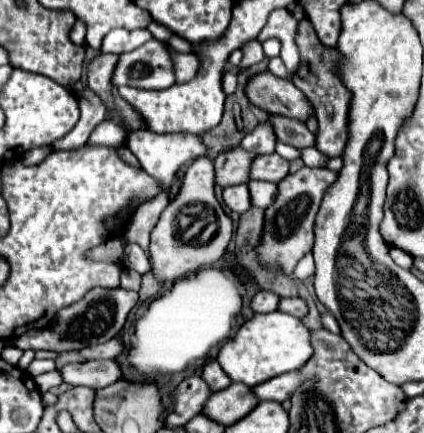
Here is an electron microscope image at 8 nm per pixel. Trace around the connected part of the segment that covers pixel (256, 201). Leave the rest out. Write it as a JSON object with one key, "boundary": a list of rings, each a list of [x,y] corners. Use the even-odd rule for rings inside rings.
{"boundary":[[[250,181],[248,183],[250,189],[250,199],[254,207],[270,207],[270,203],[274,203],[276,199],[276,185],[274,183],[266,183],[266,181]]]}

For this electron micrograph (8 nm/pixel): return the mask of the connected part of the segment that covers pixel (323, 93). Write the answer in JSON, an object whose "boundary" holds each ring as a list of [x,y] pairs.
{"boundary":[[[308,19],[300,21],[296,43],[298,43],[300,53],[302,53],[302,65],[296,71],[296,75],[292,77],[292,83],[306,95],[306,99],[314,107],[314,115],[318,119],[318,131],[316,131],[314,147],[326,157],[340,157],[340,153],[344,149],[344,143],[346,143],[350,91],[334,75],[336,53],[332,49],[326,49],[324,45],[320,45],[320,41],[318,41],[318,37],[316,37]]]}

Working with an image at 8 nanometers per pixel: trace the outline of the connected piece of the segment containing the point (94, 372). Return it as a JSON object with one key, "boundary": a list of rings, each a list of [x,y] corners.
{"boundary":[[[86,361],[70,363],[58,369],[64,383],[86,385],[90,389],[100,389],[116,383],[120,379],[120,367],[116,361]]]}

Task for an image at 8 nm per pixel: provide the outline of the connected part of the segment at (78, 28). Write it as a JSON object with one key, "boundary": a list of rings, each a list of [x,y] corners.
{"boundary":[[[78,19],[76,25],[74,25],[72,31],[70,31],[70,39],[72,39],[72,43],[76,43],[76,45],[84,45],[84,41],[86,41],[84,37],[86,37],[86,25],[84,25],[82,19]]]}

